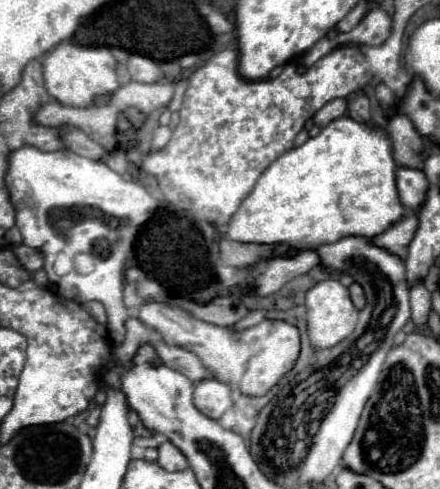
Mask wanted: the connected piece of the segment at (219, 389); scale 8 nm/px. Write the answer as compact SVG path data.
M207 377L195 385L193 401L203 415L211 419L219 419L227 409L233 407L231 387L219 379Z

